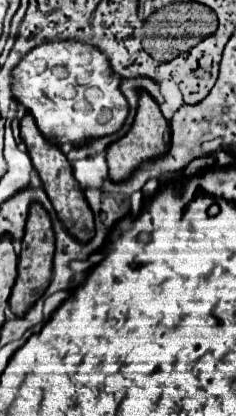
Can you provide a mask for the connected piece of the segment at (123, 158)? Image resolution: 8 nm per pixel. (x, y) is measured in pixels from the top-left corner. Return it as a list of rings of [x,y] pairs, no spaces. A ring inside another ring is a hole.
[[[140,93],[140,105],[136,111],[136,119],[128,135],[124,135],[120,141],[112,143],[106,151],[106,161],[110,169],[112,181],[126,181],[132,177],[132,173],[148,159],[158,159],[166,155],[170,149],[170,125],[166,125],[166,119],[158,107],[158,103],[148,95]],[[164,131],[166,131],[166,147],[164,147]]]

